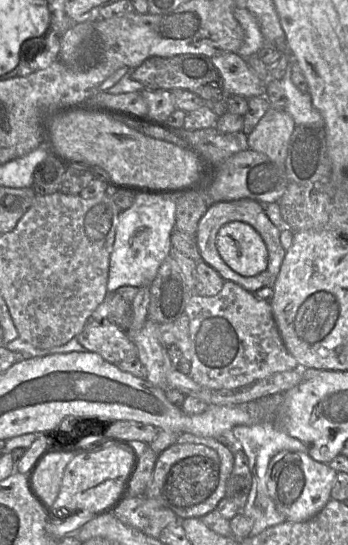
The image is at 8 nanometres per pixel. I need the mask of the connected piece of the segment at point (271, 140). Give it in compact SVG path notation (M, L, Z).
M269 108L247 136L248 149L266 155L278 166L285 166L295 126L293 118L285 110Z

